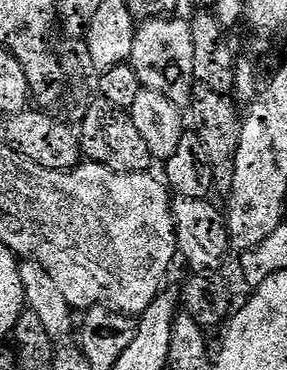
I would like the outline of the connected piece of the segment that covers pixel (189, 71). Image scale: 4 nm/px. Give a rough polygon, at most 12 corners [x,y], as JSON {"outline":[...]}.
{"outline":[[176,16],[137,26],[127,64],[142,89],[188,106],[193,27]]}

